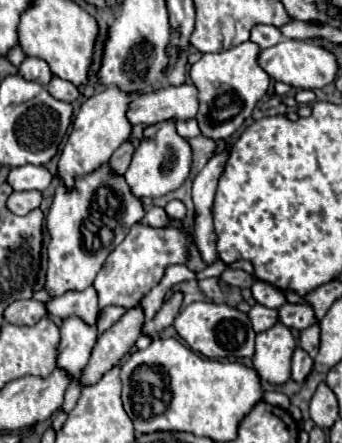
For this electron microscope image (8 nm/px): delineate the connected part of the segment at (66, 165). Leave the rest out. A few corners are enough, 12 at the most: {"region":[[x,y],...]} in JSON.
{"region":[[117,87],[89,97],[61,151],[57,177],[105,165],[129,139],[133,95]]}

